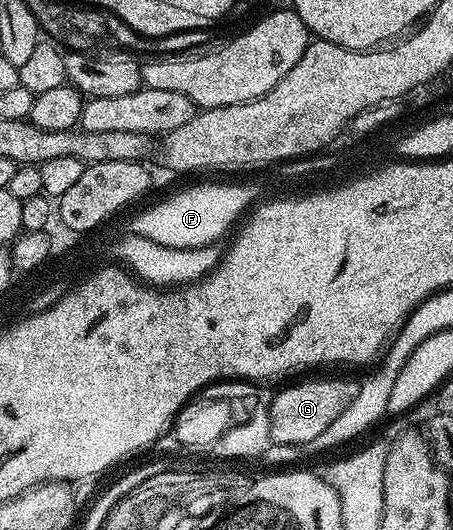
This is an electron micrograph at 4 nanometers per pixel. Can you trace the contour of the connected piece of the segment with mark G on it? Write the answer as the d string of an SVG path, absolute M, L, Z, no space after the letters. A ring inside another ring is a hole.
M353 379L353 381L303 381L300 385L291 385L288 389L283 389L274 394L271 399L271 408L269 416L269 437L279 445L311 445L314 441L323 443L330 431L335 426L335 421L343 417L343 413L350 410L355 400L358 400L358 394L361 392L362 380Z

